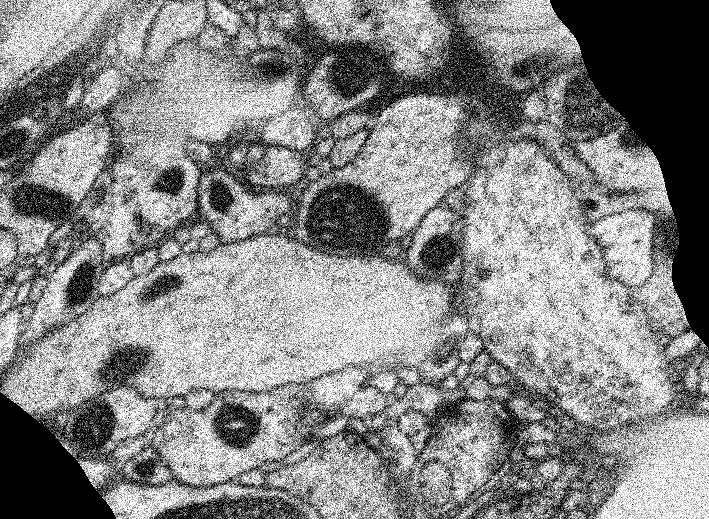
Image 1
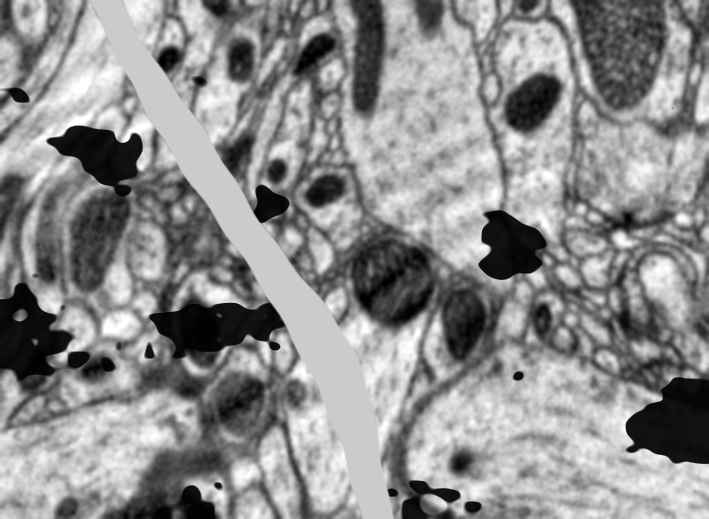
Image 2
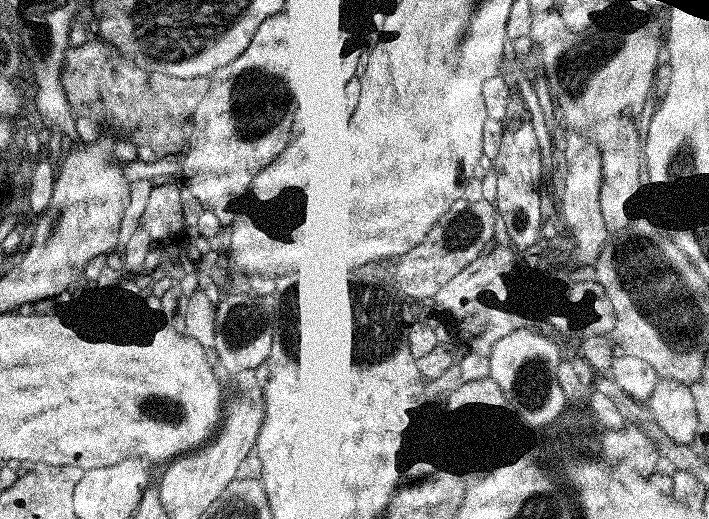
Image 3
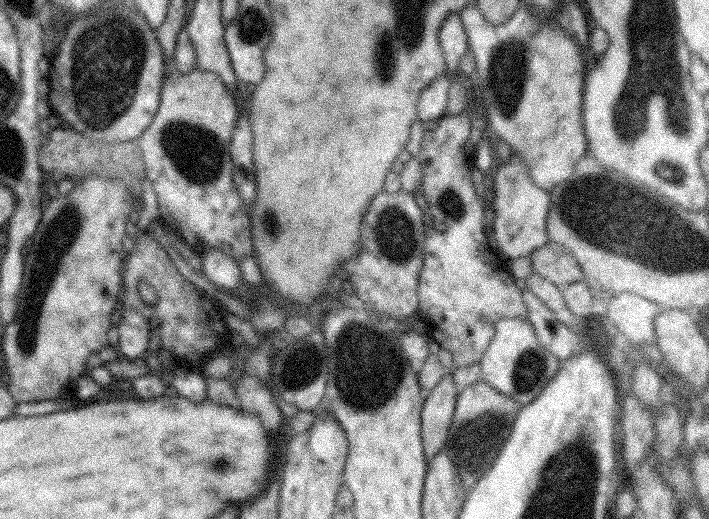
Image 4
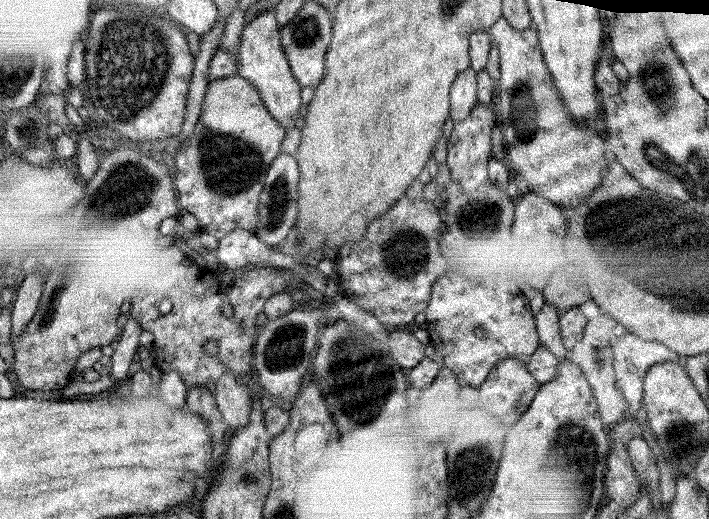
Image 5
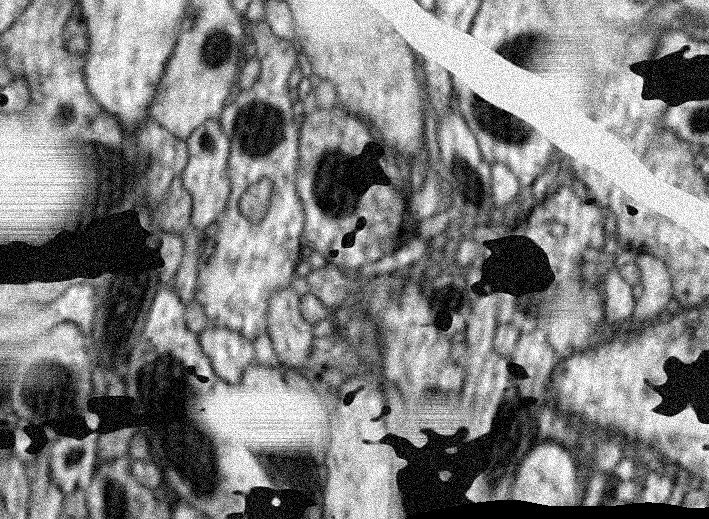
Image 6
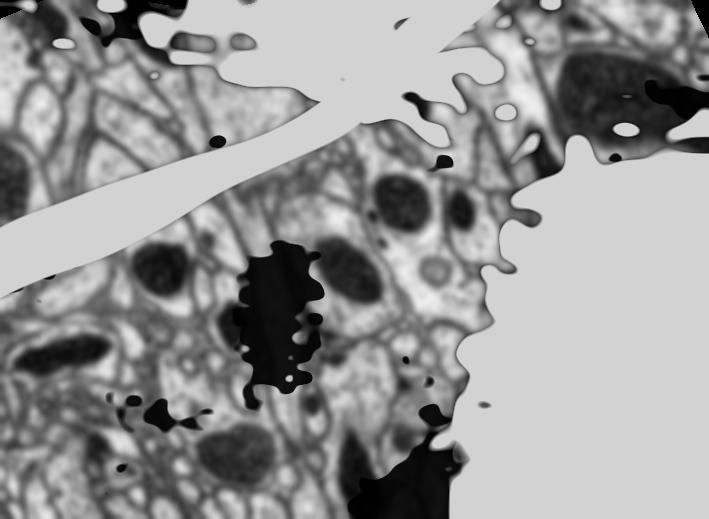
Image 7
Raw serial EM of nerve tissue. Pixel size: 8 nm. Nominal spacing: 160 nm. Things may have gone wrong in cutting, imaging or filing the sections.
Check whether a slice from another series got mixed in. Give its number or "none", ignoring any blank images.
none

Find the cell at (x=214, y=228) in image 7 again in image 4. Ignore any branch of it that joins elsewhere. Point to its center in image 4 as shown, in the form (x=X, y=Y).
(x=207, y=35)

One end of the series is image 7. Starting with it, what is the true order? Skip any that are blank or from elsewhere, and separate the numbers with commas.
7, 6, 5, 4, 3, 2, 1

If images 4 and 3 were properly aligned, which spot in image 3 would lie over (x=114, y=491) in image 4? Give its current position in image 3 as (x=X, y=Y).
(x=40, y=405)

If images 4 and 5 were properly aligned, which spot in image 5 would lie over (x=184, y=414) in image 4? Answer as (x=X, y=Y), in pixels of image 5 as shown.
(x=165, y=408)

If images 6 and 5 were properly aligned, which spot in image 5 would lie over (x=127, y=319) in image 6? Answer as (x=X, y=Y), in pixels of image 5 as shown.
(x=603, y=370)

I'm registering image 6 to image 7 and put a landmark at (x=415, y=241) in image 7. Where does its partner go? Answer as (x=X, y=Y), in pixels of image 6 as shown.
(x=265, y=169)

